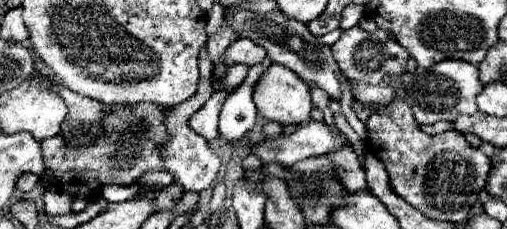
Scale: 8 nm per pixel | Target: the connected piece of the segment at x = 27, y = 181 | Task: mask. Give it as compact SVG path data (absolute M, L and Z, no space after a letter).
M24 172L22 176L18 176L18 180L16 180L16 188L18 190L22 190L22 192L30 192L34 186L36 186L36 182L38 182L40 178L36 176L36 174L30 174L30 172Z

